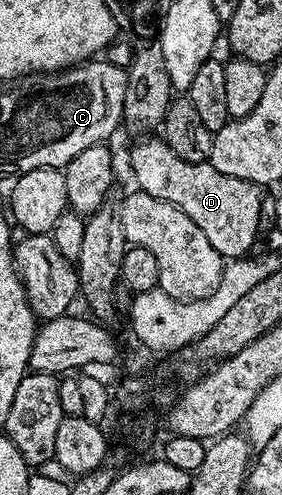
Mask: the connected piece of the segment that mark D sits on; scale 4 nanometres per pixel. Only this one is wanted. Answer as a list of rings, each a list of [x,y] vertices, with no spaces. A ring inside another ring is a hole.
[[[151,135],[148,141],[139,141],[131,149],[131,173],[140,190],[165,203],[173,203],[197,227],[201,227],[201,235],[213,243],[213,247],[225,259],[238,259],[252,252],[251,244],[259,233],[259,216],[263,213],[264,190],[245,179],[233,179],[233,175],[221,175],[221,171],[214,169],[208,162],[189,163],[177,155],[158,136]]]

